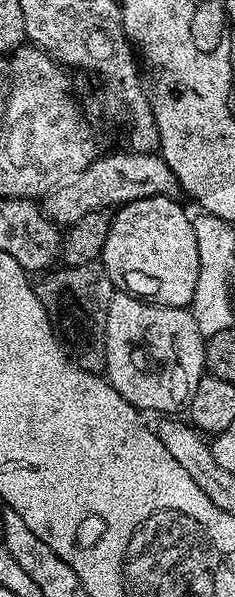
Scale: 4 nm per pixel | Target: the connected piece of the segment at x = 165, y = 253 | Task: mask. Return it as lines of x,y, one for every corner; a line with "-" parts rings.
173,196
144,198
120,207
112,215
107,232
107,244
103,244
99,262
114,283
121,285
122,282
125,285
122,287
128,293
136,294
147,302
156,302
158,306
185,308
192,303
195,284
199,282
199,244
195,240
193,218
185,215
184,208
176,202
177,200

